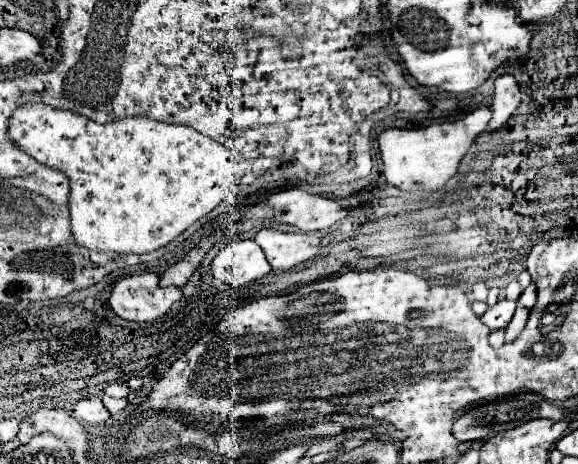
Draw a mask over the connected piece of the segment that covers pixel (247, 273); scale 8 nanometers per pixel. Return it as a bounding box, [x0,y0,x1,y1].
[212,240,270,286]

